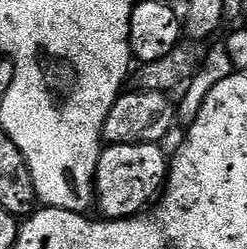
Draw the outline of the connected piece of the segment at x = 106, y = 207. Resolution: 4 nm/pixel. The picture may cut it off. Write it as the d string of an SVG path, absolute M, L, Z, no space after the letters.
M113 144L100 151L95 167L94 198L97 208L99 204L100 217L127 220L140 215L160 195L169 167L168 153L163 150L158 144Z

